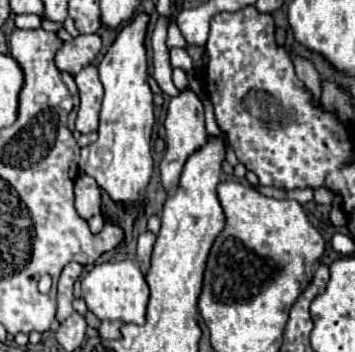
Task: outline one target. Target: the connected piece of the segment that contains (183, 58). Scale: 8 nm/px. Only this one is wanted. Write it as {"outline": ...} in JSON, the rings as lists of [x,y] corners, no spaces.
{"outline":[[[170,49],[170,63],[172,63],[172,67],[184,69],[186,73],[190,73],[194,69],[192,57],[184,49]]]}

